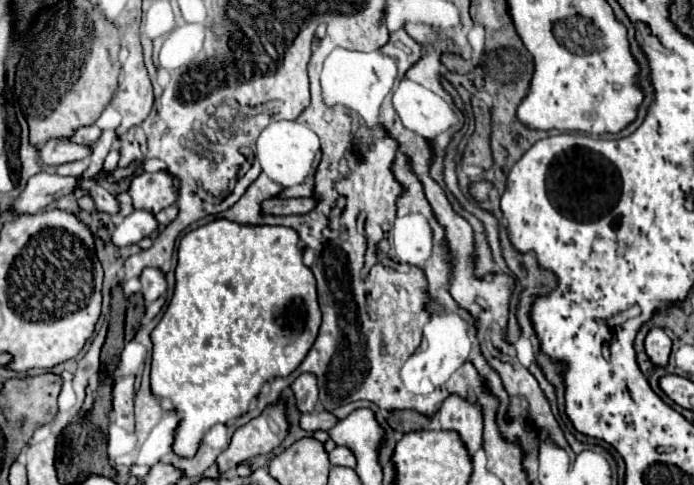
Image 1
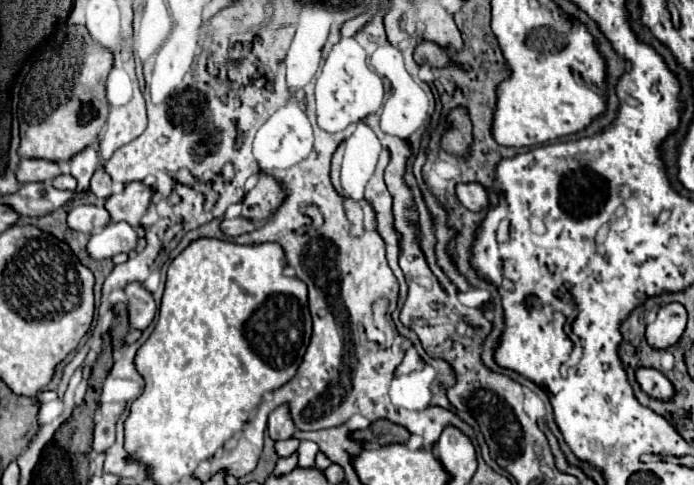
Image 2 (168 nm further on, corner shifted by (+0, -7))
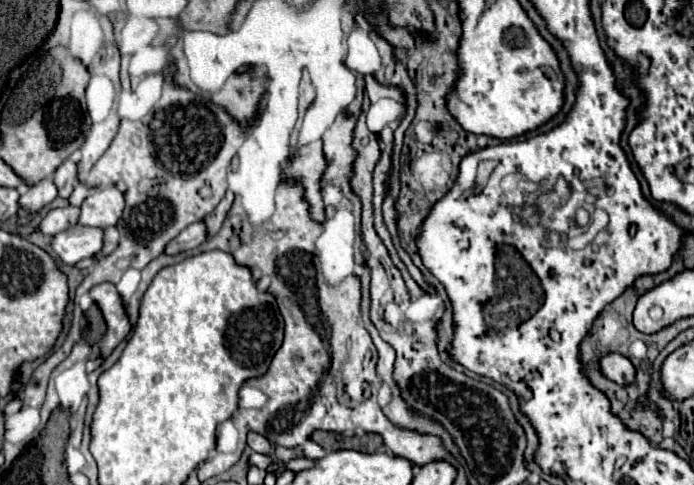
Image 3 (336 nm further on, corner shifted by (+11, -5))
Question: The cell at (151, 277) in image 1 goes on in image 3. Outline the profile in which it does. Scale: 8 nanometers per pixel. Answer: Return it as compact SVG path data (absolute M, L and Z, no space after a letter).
M108 282L98 284L90 290L90 296L100 306L104 320L108 324L106 336L100 342L100 350L102 350L102 356L110 356L110 352L130 334L130 330L132 330L130 316L128 316L126 304L114 284L108 284Z

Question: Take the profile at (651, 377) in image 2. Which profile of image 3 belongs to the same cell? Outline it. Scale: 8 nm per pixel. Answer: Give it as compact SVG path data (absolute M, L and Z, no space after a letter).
M608 354L608 356L604 356L604 360L600 360L600 366L602 366L604 376L614 380L616 384L628 386L628 384L632 384L636 380L636 368L622 354Z

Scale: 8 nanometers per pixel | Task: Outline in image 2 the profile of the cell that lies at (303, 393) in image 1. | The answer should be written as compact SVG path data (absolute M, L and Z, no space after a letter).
M287 404L279 406L277 410L273 410L269 414L269 420L267 420L267 432L269 432L269 438L271 440L287 440L293 436L295 432L295 424L291 422L289 418L289 408Z

